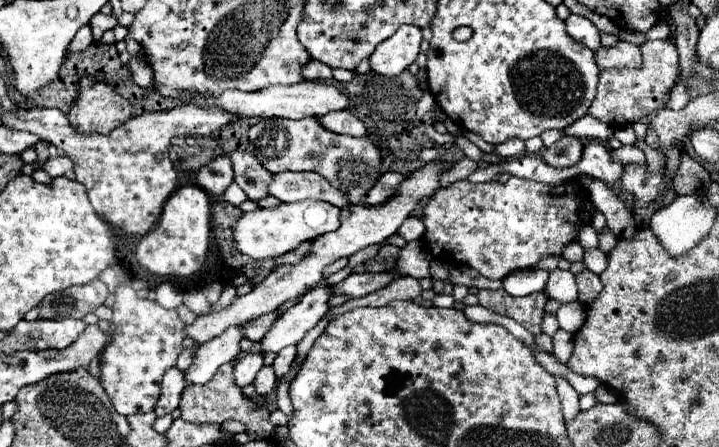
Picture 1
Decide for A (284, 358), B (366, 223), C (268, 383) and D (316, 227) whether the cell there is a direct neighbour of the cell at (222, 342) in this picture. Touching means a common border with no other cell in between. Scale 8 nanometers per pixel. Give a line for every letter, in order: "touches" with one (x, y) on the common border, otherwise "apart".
A: apart
B: touches (221, 332)
C: apart
D: apart

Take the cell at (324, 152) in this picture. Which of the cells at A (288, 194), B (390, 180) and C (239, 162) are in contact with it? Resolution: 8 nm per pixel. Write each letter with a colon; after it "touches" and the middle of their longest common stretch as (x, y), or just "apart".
A: touches (322, 176)
B: touches (370, 187)
C: touches (261, 163)

